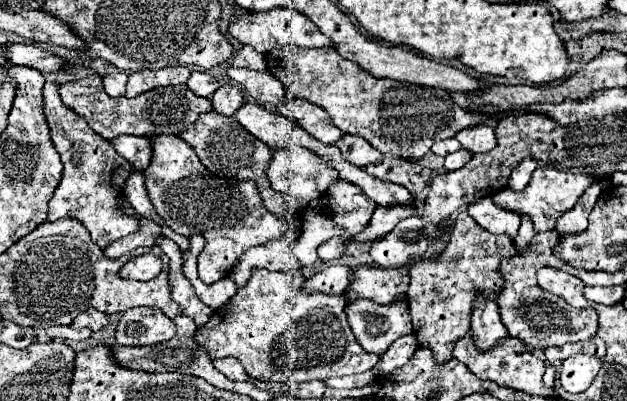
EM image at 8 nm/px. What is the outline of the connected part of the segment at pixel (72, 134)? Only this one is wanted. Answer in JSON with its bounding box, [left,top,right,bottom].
[44,83,138,249]

